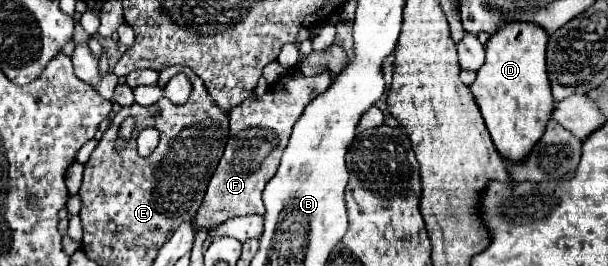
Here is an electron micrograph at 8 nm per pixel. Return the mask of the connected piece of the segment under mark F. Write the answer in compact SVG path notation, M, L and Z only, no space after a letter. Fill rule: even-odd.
M292 70L278 82L270 84L270 88L260 100L242 102L240 106L230 110L230 138L224 156L208 184L204 202L194 218L196 230L202 226L210 228L216 222L224 222L234 216L264 216L262 190L278 170L282 152L292 134L292 126L304 112L304 106L316 94L320 94L320 90L326 90L330 82L332 74L328 70L314 76L304 76L300 70Z

